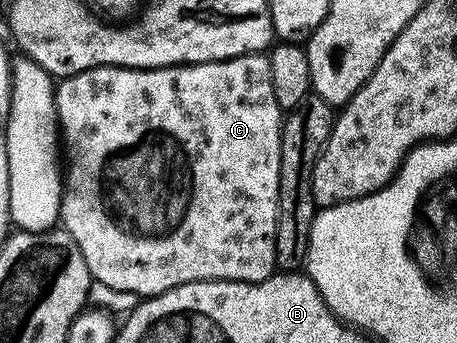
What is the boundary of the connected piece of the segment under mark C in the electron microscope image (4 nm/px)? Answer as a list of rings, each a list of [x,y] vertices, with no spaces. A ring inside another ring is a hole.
[[[248,53],[242,57],[232,57],[226,61],[212,61],[198,65],[171,65],[167,69],[118,69],[116,65],[106,65],[96,69],[88,69],[76,73],[73,77],[63,77],[56,82],[57,123],[59,136],[63,142],[63,157],[67,164],[63,169],[63,188],[61,191],[60,224],[65,232],[75,239],[79,251],[83,251],[83,259],[87,259],[90,278],[117,293],[138,293],[138,298],[158,297],[168,289],[179,287],[192,281],[266,281],[277,269],[277,208],[279,207],[279,183],[281,182],[281,126],[283,110],[275,103],[275,90],[271,88],[271,67],[268,56],[259,53]]]

